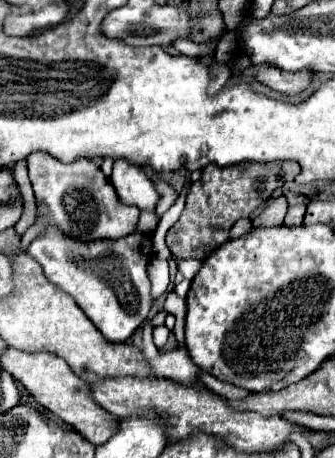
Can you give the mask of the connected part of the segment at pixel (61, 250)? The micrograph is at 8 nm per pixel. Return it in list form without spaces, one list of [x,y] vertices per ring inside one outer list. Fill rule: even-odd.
[[[45,232],[45,236],[29,244],[27,252],[41,264],[45,276],[55,286],[59,286],[63,292],[75,298],[79,308],[89,316],[89,320],[97,326],[97,330],[109,342],[121,344],[121,342],[127,342],[129,336],[139,326],[149,322],[149,310],[153,306],[151,282],[145,270],[151,258],[149,248],[151,248],[149,236],[139,234],[139,232],[133,232],[125,236],[123,240],[99,240],[97,244],[75,244],[75,240],[67,240],[67,236],[59,236],[59,232]]]

